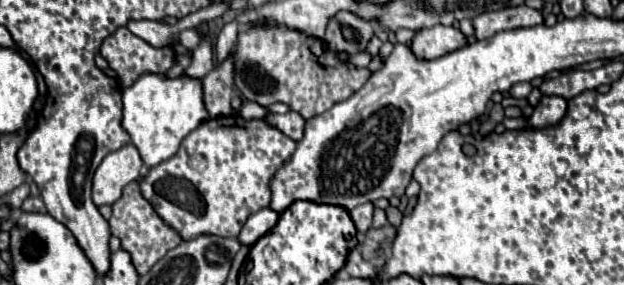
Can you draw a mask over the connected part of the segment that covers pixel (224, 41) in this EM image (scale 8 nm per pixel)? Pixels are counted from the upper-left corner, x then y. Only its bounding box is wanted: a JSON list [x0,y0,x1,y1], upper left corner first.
[216,21,238,64]

